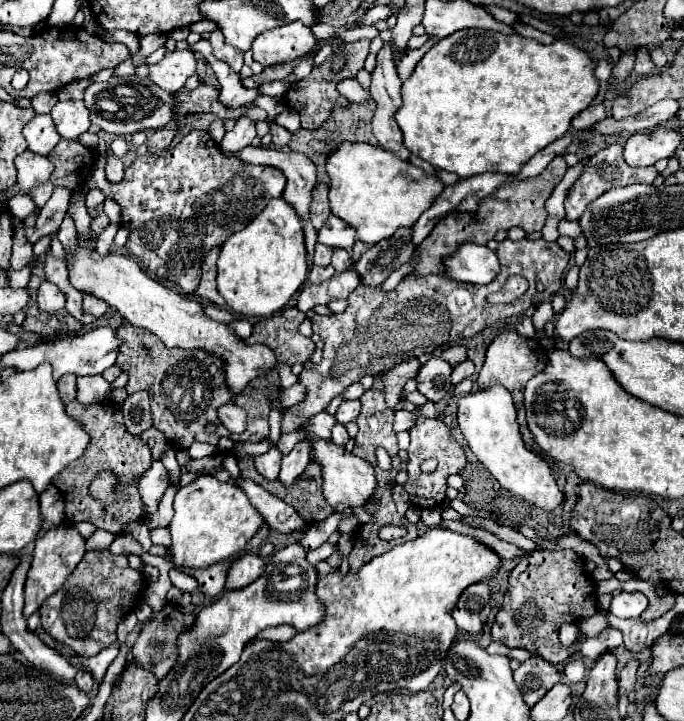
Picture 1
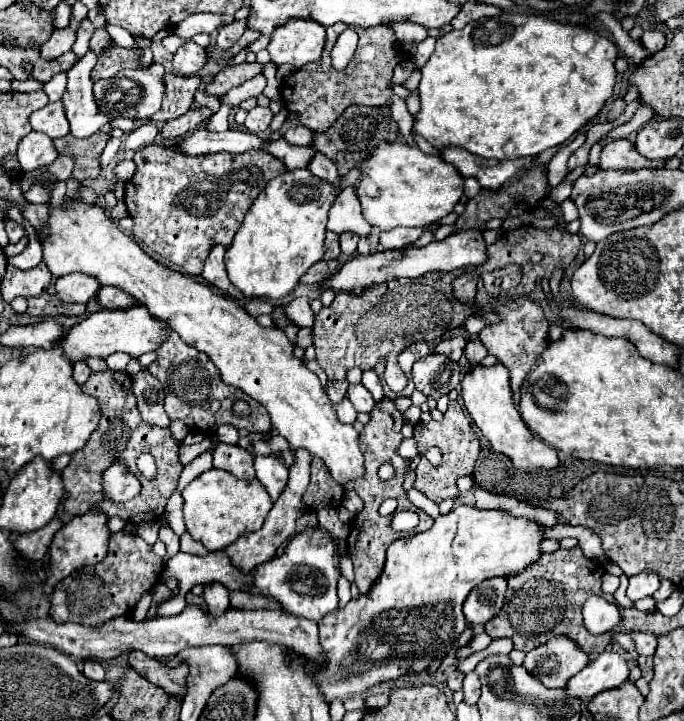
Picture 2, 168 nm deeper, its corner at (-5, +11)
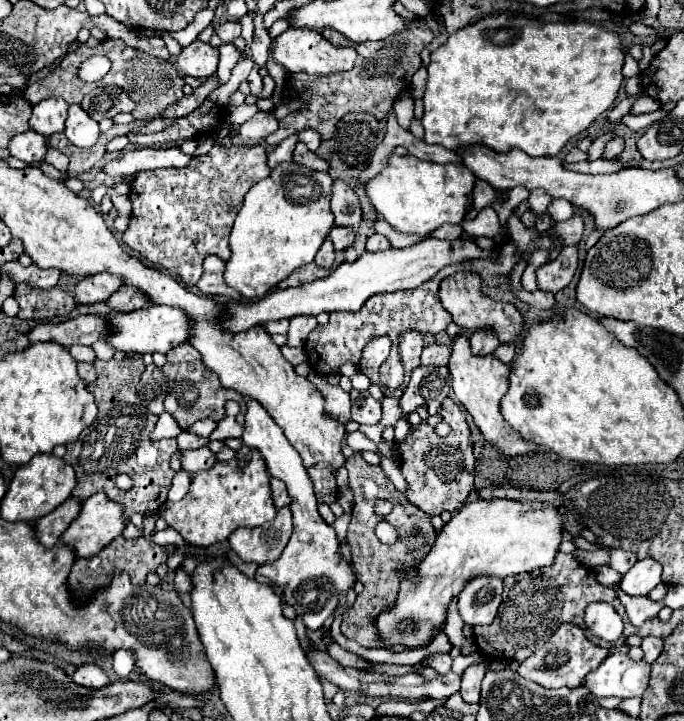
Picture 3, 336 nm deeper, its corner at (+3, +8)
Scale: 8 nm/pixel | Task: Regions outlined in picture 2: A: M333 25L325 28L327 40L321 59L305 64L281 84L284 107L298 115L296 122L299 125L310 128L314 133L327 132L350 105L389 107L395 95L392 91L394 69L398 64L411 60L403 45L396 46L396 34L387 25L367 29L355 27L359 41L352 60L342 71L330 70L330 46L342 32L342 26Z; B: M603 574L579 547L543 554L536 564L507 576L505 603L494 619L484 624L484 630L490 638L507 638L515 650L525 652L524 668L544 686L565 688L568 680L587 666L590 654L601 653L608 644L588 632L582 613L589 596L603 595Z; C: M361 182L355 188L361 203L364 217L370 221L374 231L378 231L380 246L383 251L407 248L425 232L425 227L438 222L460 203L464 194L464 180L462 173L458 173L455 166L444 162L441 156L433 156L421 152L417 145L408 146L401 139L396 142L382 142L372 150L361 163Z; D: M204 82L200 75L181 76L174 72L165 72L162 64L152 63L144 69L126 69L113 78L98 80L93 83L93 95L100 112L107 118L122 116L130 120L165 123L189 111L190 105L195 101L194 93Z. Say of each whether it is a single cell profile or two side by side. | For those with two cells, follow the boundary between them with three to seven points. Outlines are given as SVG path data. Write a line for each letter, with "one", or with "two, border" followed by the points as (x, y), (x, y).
A: one
B: two, border (526, 653), (551, 636), (566, 635), (589, 654)
C: two, border (424, 227), (397, 226), (388, 230), (378, 231)
D: two, border (165, 72), (162, 75), (163, 92), (160, 107), (147, 119)

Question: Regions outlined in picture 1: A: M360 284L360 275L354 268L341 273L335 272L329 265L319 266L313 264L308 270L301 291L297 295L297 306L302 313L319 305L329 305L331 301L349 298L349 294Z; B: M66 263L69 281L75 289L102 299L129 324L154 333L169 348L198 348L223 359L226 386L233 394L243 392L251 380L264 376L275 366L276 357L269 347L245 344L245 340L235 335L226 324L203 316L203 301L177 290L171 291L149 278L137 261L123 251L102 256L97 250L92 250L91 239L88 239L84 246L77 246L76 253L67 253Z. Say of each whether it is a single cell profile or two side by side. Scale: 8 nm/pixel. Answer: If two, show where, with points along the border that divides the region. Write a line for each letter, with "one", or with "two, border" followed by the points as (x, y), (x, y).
A: two, border (336, 272), (330, 278), (315, 283), (308, 277)
B: one

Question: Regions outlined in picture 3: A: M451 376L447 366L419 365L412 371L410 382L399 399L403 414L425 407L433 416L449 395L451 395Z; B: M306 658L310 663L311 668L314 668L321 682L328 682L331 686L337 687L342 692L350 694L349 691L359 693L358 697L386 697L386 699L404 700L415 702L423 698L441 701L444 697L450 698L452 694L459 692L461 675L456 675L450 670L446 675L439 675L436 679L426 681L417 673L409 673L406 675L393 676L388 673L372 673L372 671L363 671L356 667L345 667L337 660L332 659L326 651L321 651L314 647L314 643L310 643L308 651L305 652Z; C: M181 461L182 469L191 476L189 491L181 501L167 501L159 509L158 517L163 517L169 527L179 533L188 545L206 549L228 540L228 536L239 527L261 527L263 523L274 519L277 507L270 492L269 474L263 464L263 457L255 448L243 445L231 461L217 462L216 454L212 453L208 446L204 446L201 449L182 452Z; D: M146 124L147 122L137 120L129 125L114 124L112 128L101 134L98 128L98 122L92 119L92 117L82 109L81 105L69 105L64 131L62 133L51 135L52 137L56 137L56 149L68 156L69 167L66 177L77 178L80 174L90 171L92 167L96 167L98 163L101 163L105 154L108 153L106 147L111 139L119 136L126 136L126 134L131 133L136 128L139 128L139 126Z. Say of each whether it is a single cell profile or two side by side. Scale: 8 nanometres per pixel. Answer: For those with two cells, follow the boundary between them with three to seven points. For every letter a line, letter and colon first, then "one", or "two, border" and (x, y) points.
A: one
B: one
C: two, border (217, 462), (208, 471), (197, 472), (191, 476)
D: two, border (63, 131), (72, 143), (83, 147), (93, 144), (101, 134)

